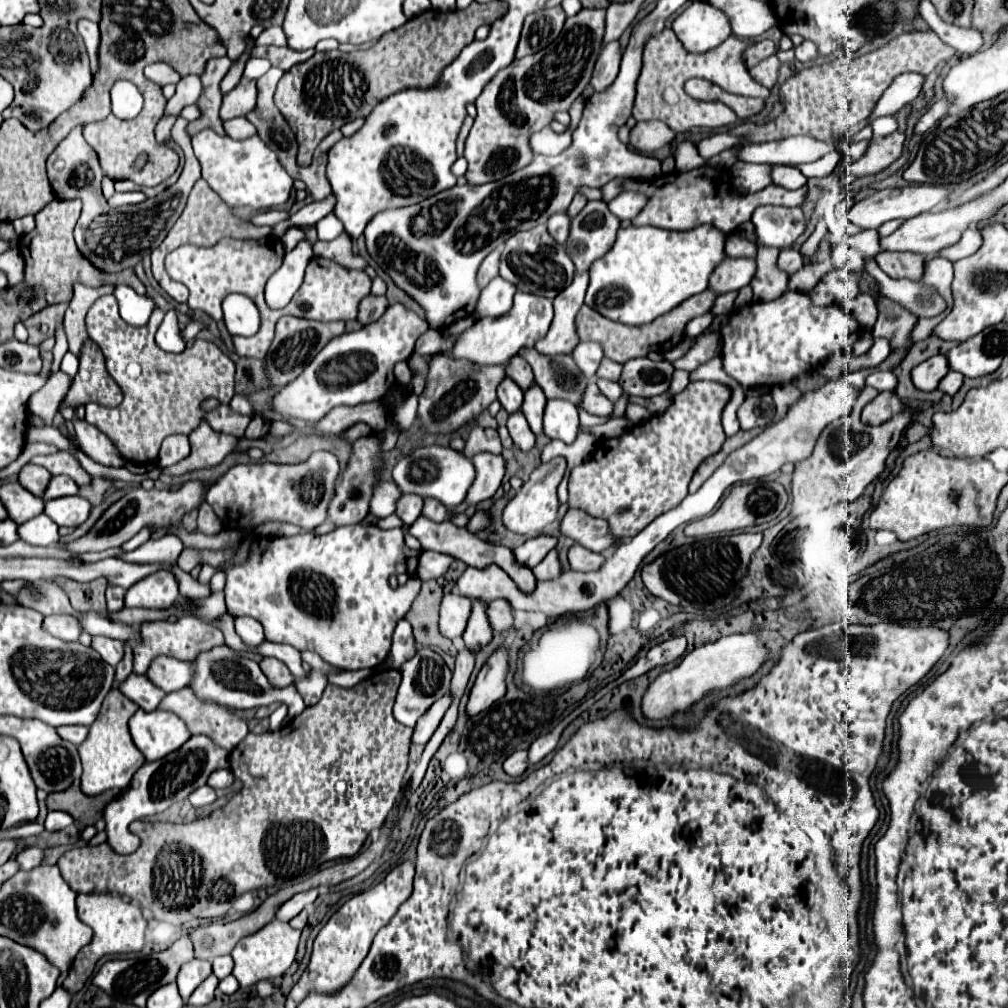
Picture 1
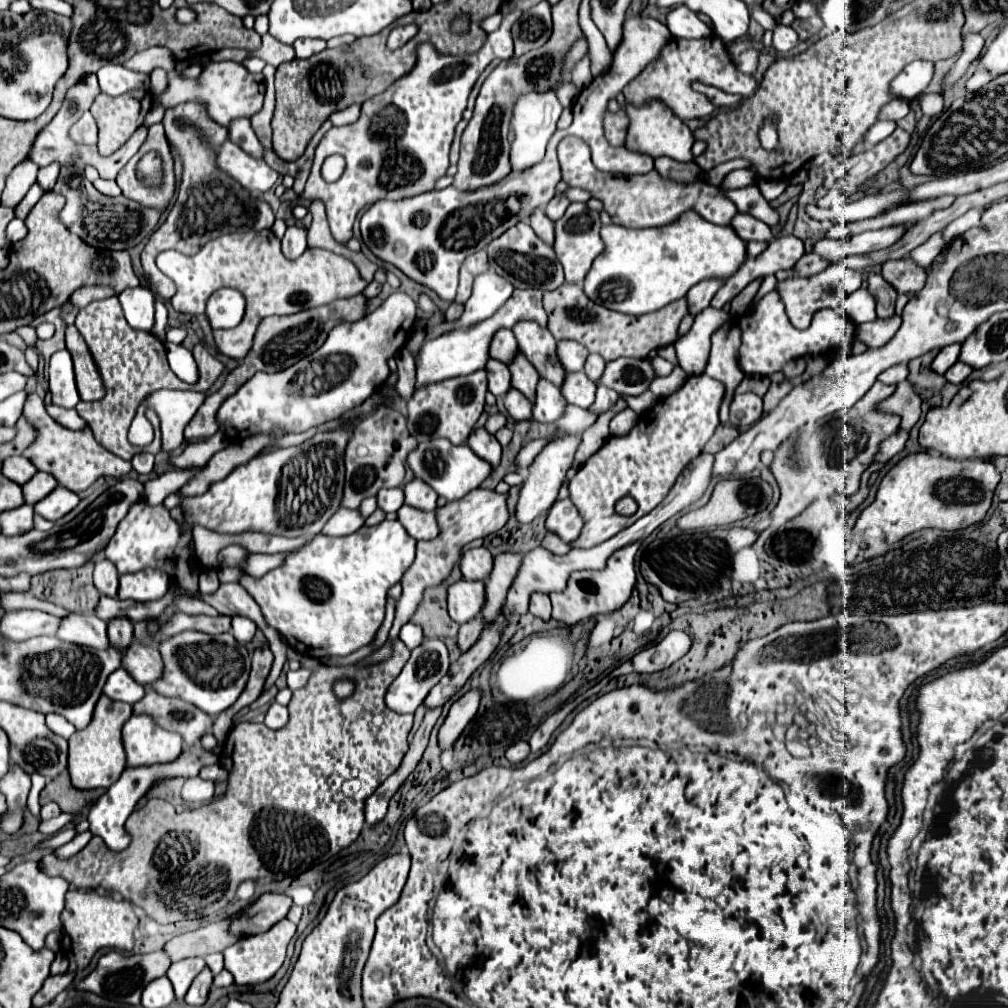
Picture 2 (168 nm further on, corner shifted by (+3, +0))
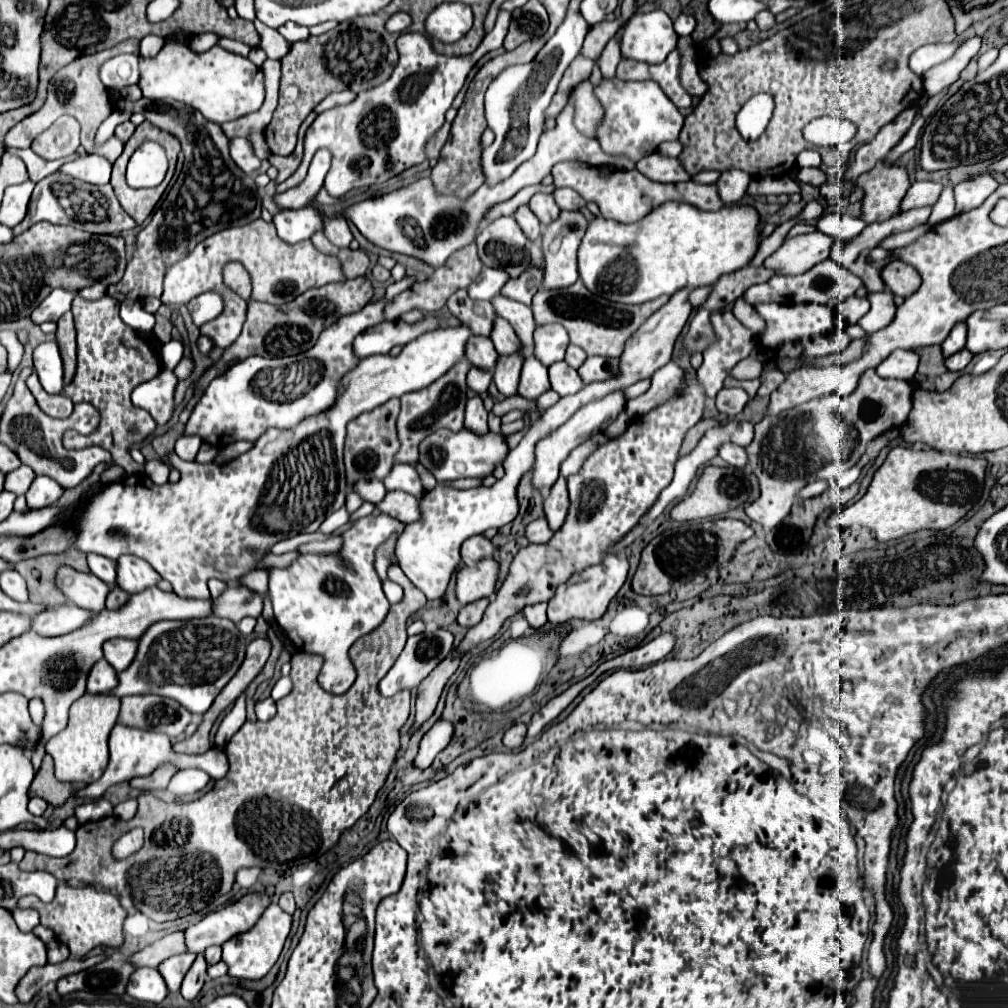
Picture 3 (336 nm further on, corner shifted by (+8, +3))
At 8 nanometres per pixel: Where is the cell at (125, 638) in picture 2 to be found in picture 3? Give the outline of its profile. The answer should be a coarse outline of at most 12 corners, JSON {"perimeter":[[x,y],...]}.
{"perimeter":[[119,586],[109,592],[107,608],[119,608],[129,600],[129,594]]}

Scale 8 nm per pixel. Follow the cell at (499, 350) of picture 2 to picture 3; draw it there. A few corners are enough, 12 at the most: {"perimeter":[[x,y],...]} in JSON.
{"perimeter":[[451,294],[449,312],[477,336],[489,336],[491,302]]}

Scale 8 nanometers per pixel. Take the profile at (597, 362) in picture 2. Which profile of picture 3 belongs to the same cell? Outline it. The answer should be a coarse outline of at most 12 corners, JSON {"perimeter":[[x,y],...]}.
{"perimeter":[[579,346],[567,348],[565,362],[579,368],[587,354]]}

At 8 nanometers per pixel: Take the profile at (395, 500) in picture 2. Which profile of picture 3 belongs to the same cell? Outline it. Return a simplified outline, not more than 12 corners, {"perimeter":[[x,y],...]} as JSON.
{"perimeter":[[379,480],[353,484],[365,502],[377,504],[387,494]]}

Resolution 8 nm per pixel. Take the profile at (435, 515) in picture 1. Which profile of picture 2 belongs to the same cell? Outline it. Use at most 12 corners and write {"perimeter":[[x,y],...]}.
{"perimeter":[[420,479],[404,485],[406,505],[434,511],[438,495]]}

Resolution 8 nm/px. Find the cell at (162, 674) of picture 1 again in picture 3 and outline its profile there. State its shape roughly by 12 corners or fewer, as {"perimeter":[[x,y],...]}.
{"perimeter":[[107,640],[103,658],[125,670],[137,654],[137,640]]}

